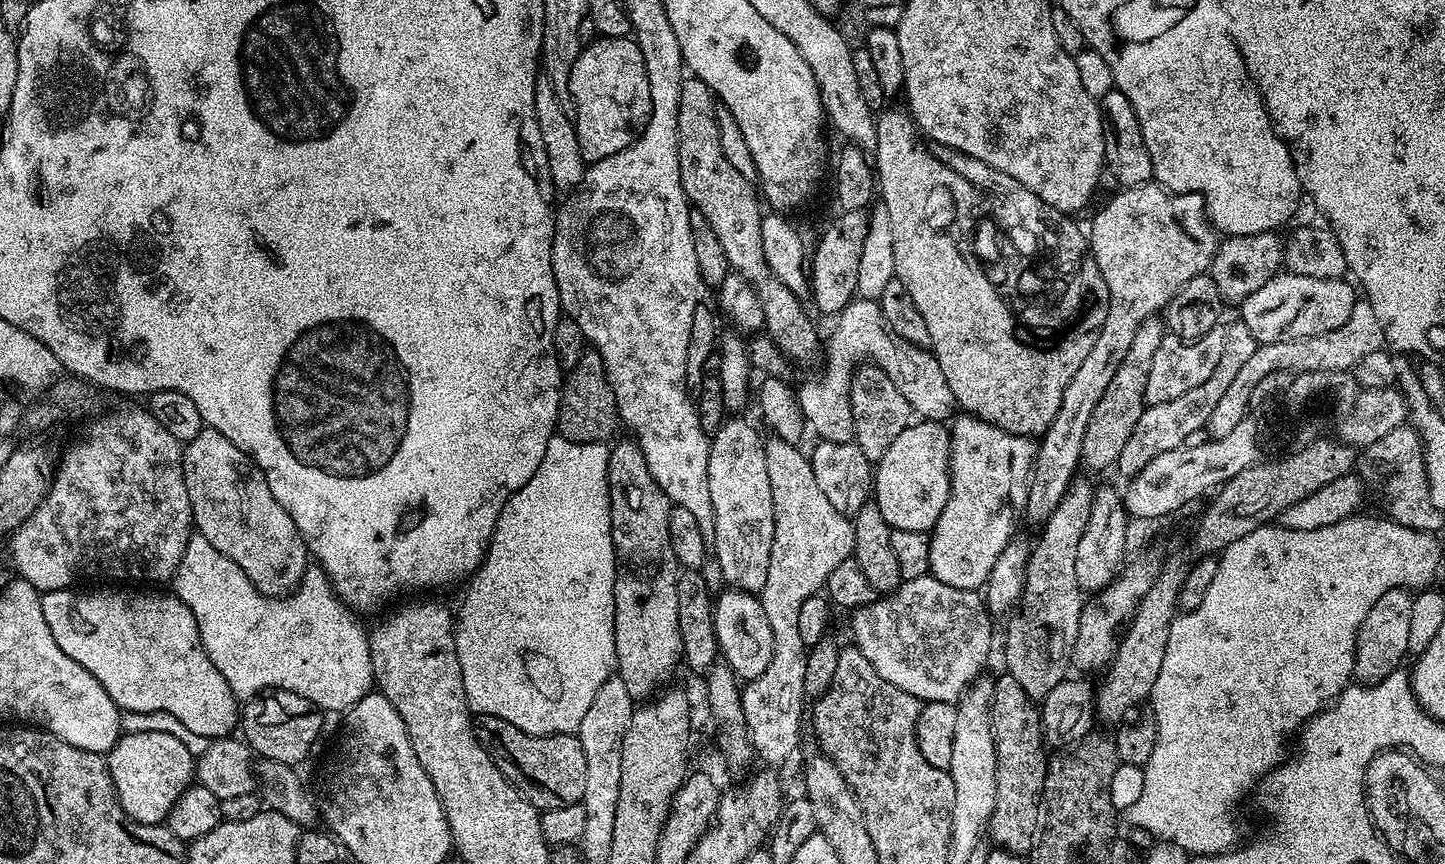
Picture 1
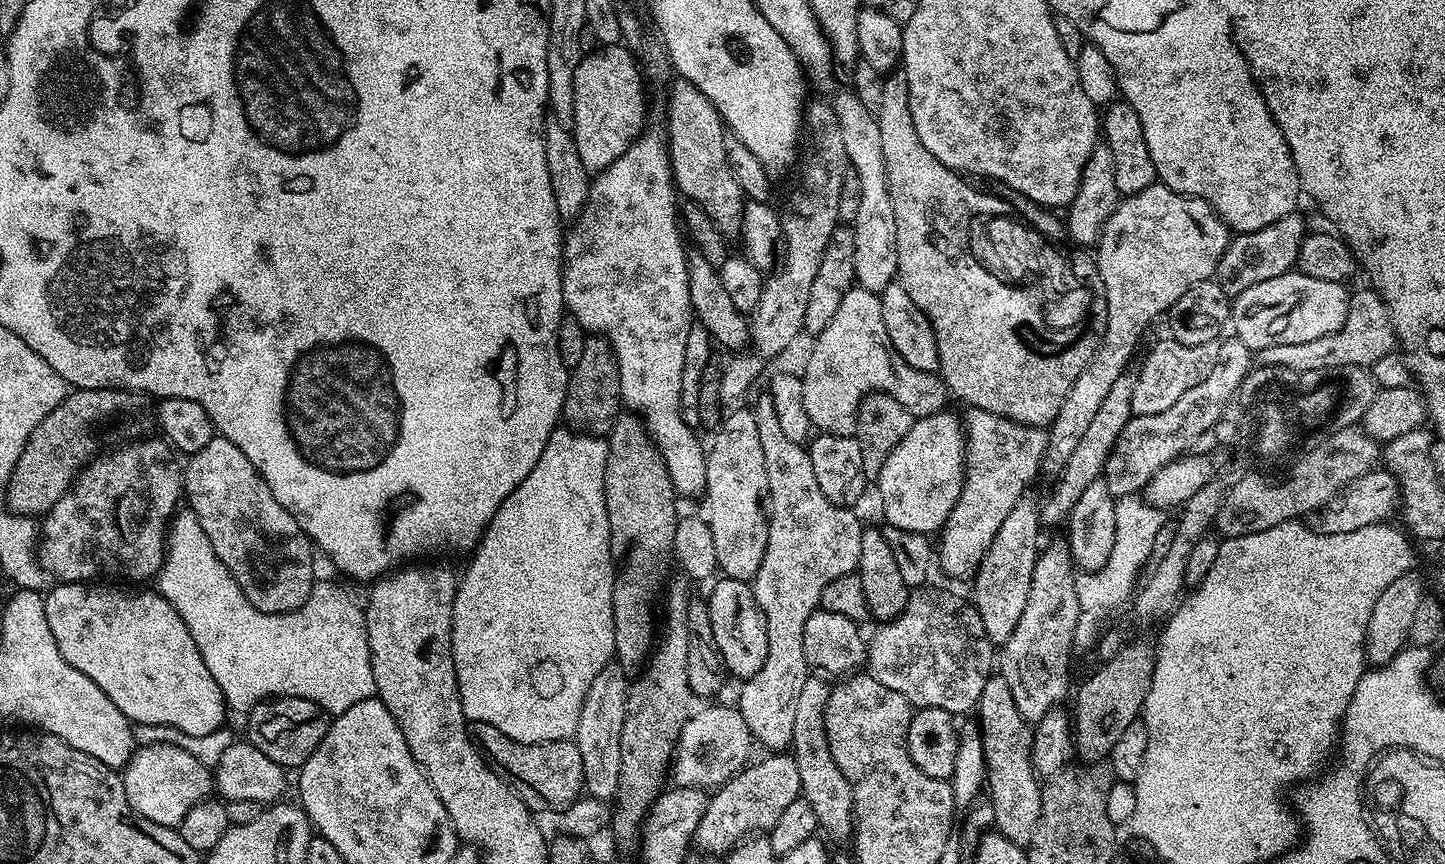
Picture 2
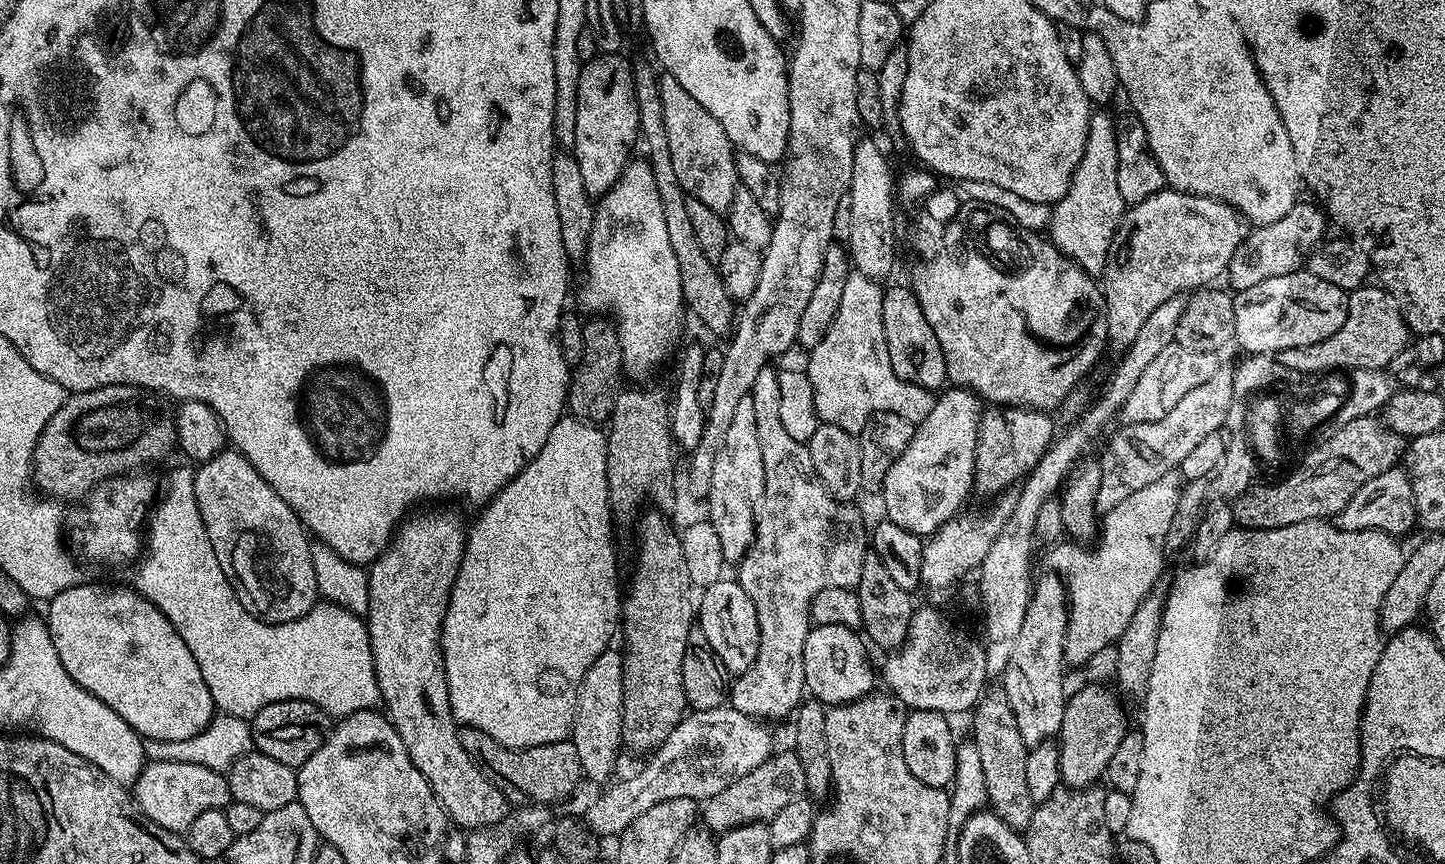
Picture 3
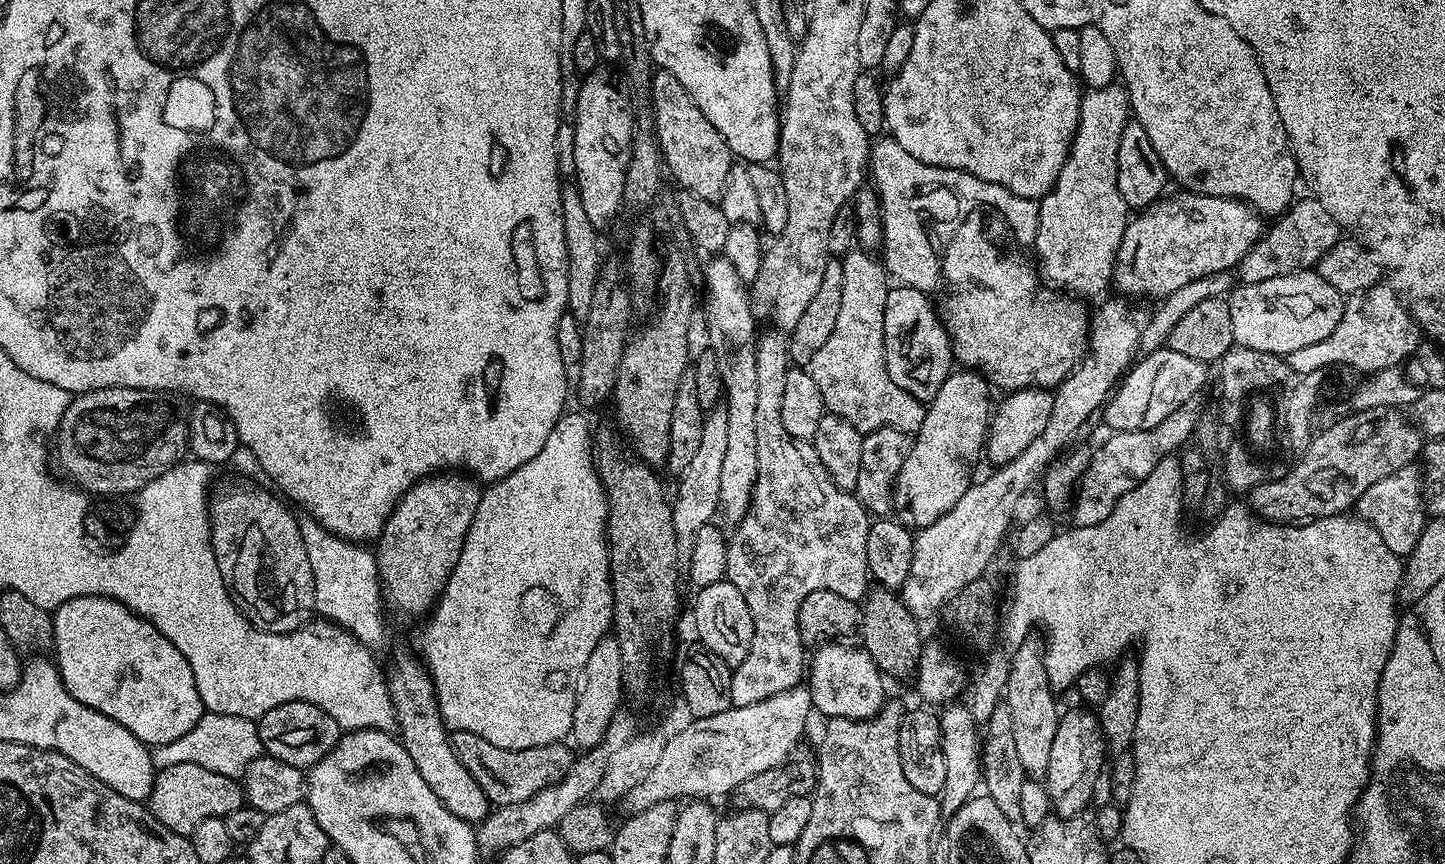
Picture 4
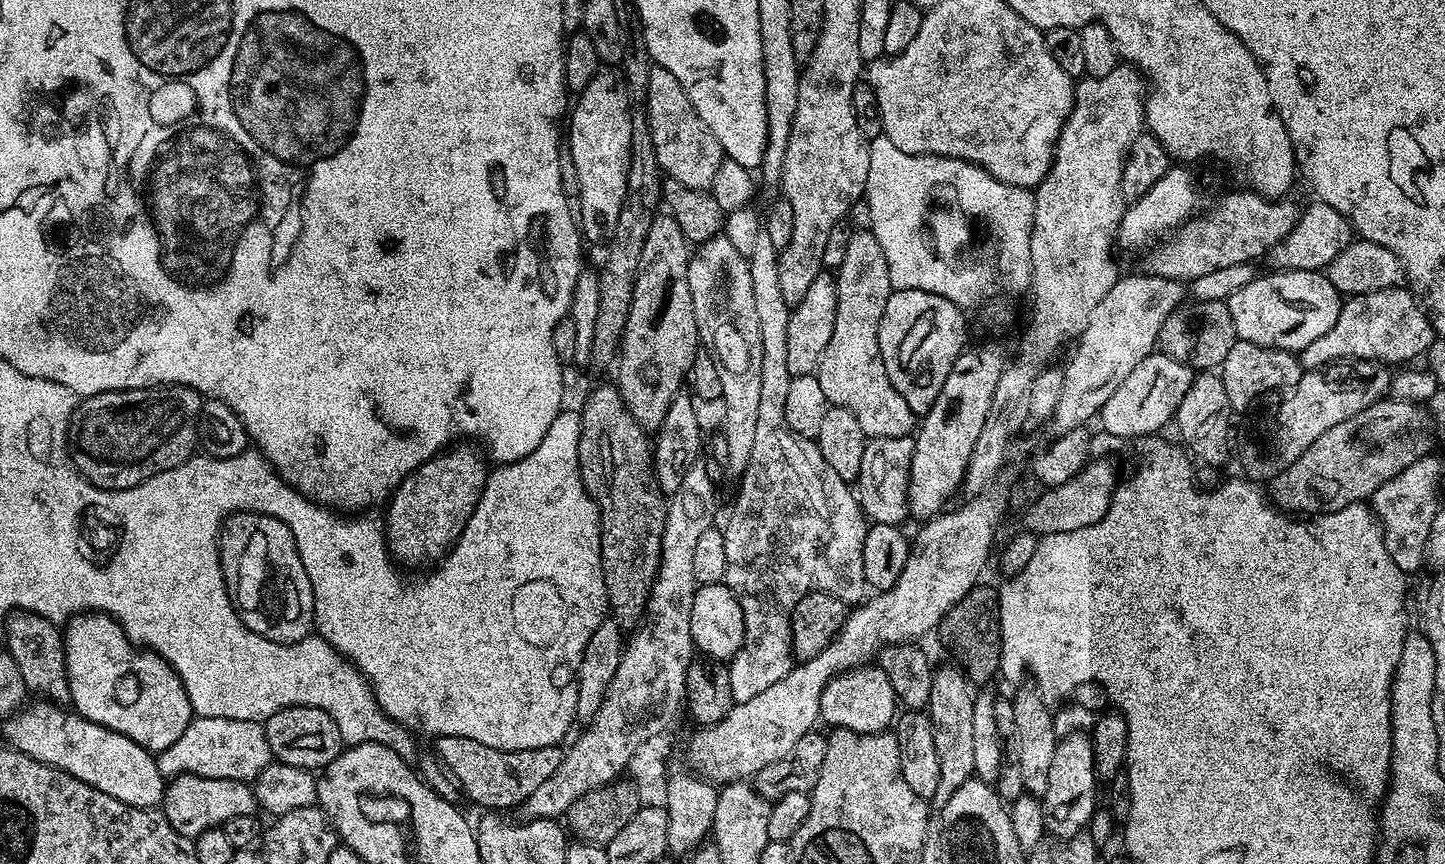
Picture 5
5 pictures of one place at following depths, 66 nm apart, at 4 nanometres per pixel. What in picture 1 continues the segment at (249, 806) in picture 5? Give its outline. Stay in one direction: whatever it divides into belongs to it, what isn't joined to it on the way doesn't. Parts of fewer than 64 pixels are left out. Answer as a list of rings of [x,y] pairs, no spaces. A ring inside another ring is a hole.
[[[128,732],[117,740],[116,746],[106,754],[108,773],[114,782],[114,790],[122,810],[134,822],[139,824],[164,824],[167,821],[174,802],[180,795],[192,787],[196,774],[196,756],[186,746],[182,746],[179,735],[172,732]]]

